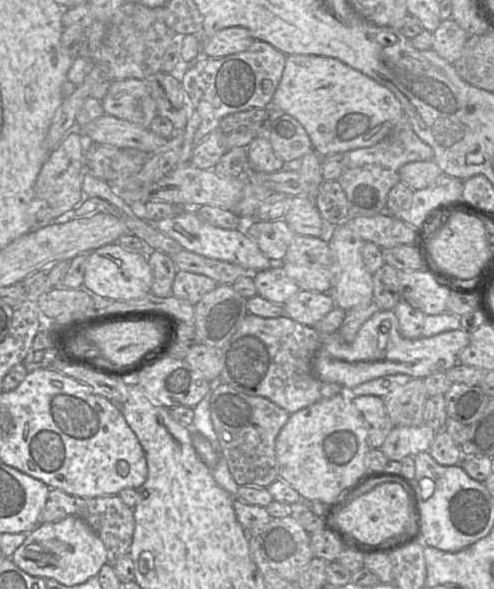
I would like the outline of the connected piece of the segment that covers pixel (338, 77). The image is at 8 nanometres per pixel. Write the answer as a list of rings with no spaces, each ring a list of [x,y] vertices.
[[[288,55],[281,80],[271,100],[271,107],[294,117],[305,129],[313,149],[320,157],[367,148],[384,139],[404,118],[402,105],[387,87],[342,61],[319,55]]]

